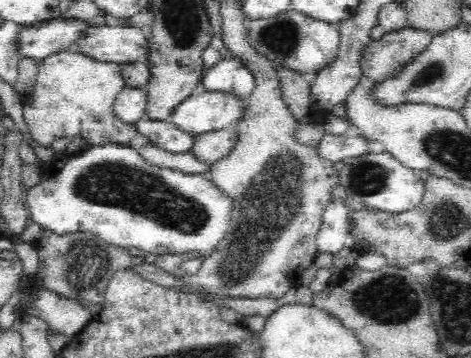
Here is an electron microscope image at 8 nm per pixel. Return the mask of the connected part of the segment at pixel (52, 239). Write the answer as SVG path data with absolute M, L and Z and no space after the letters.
M42 228L40 238L34 243L38 252L37 274L46 290L81 301L82 293L95 287L102 279L112 279L115 271L142 263L142 257L130 255L126 248L120 249L88 232L56 233Z

